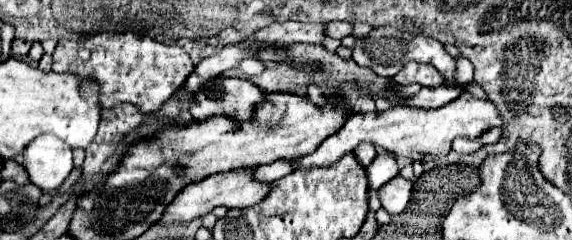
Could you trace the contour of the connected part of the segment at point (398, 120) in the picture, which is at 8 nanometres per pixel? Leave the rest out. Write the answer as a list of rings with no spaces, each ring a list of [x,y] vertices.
[[[463,92],[457,100],[437,108],[437,110],[413,110],[409,106],[395,106],[385,112],[373,112],[373,114],[351,114],[345,124],[339,128],[339,132],[331,134],[321,142],[321,146],[303,158],[291,160],[293,168],[313,168],[313,166],[333,166],[339,162],[345,154],[353,152],[359,144],[369,142],[373,146],[381,146],[385,152],[395,156],[405,156],[411,160],[425,162],[427,158],[437,160],[449,154],[451,142],[459,136],[475,140],[485,130],[493,126],[501,126],[501,118],[497,114],[497,108],[489,100],[481,100],[471,96],[469,92]]]

